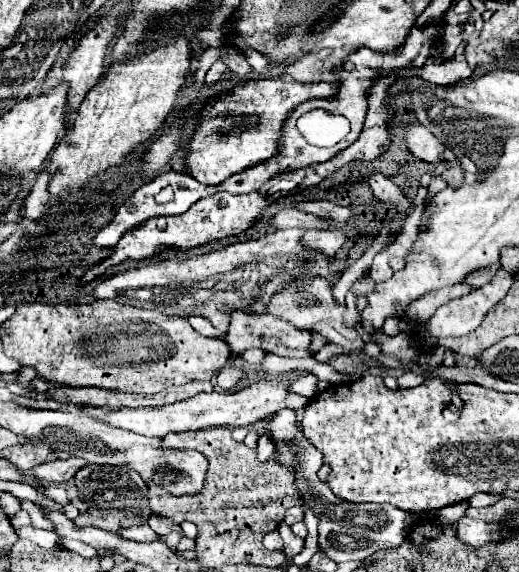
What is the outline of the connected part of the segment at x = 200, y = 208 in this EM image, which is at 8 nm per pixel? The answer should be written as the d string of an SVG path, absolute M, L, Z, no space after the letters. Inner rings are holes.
M218 191L210 197L204 197L200 201L196 201L186 213L182 215L168 215L168 217L152 217L150 221L144 221L140 223L138 227L132 227L128 229L118 245L110 247L110 255L96 263L96 265L90 265L86 269L86 273L82 275L82 283L88 283L96 277L100 277L110 265L116 265L124 259L146 259L146 257L152 257L154 253L162 251L164 247L178 247L178 249L190 249L190 247L196 247L196 245L204 245L212 239L222 239L222 237L228 237L228 235L238 235L242 231L246 231L254 219L256 219L256 205L258 209L262 209L262 193L248 193L248 195L230 195L230 193L224 193L224 191Z

